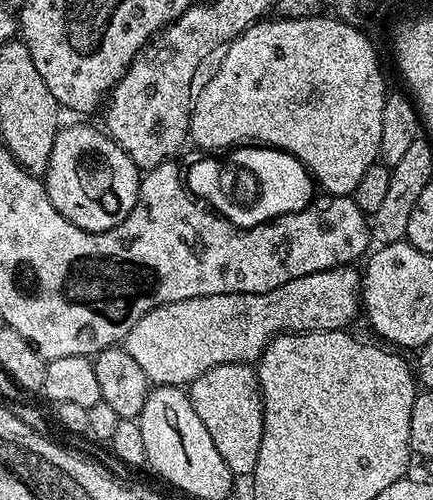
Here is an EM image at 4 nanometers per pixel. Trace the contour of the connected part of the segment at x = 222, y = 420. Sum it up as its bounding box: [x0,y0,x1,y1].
[189,364,263,474]

